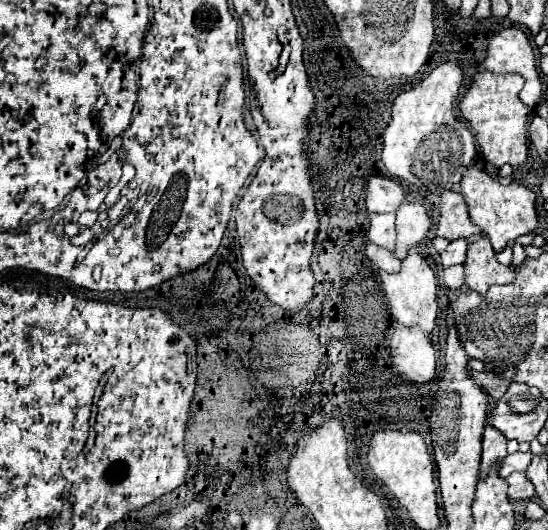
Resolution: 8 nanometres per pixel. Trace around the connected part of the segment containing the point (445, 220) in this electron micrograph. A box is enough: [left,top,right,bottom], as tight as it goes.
[436,191,482,241]

